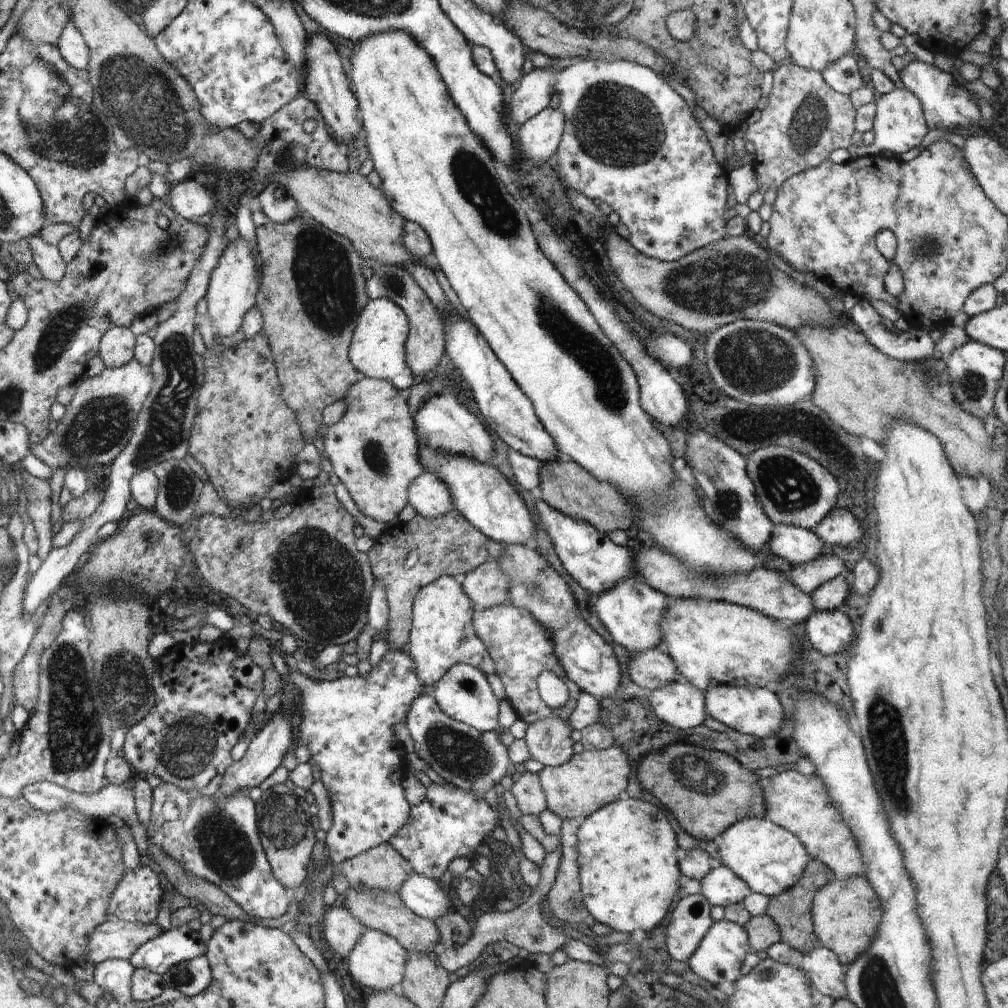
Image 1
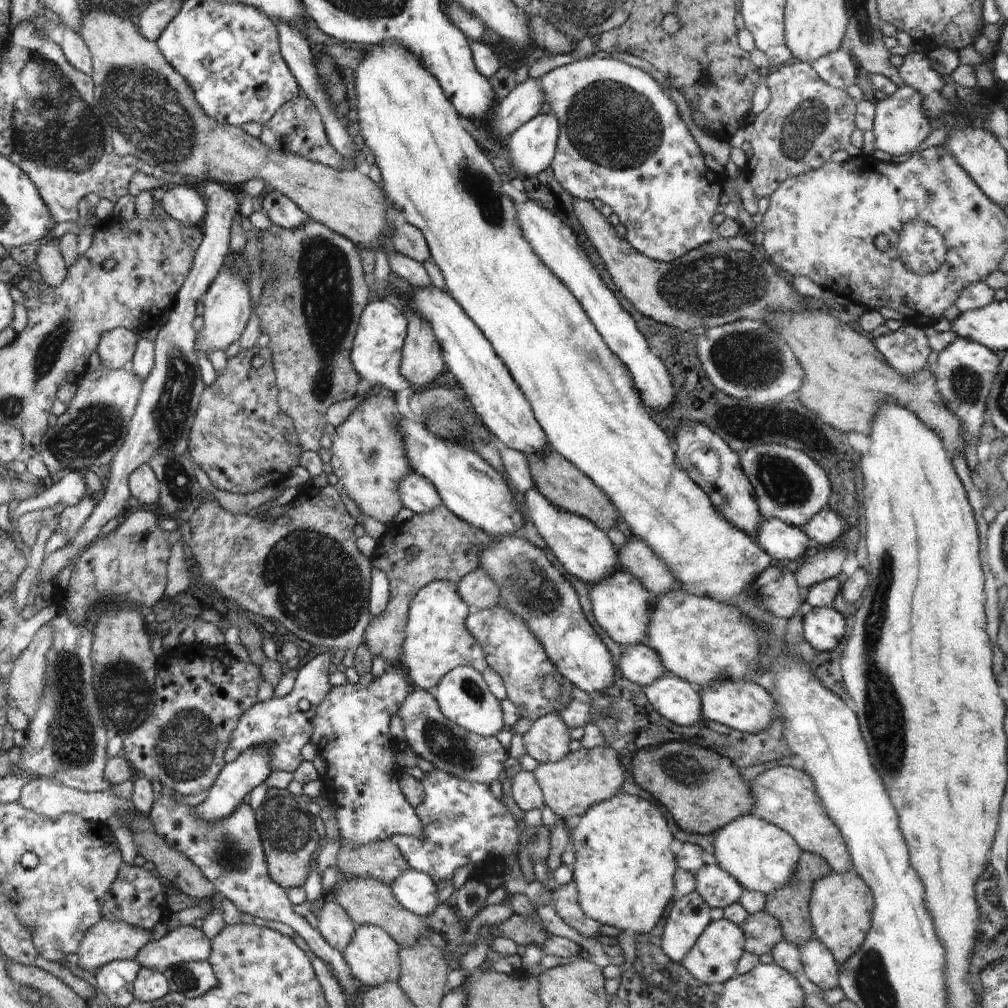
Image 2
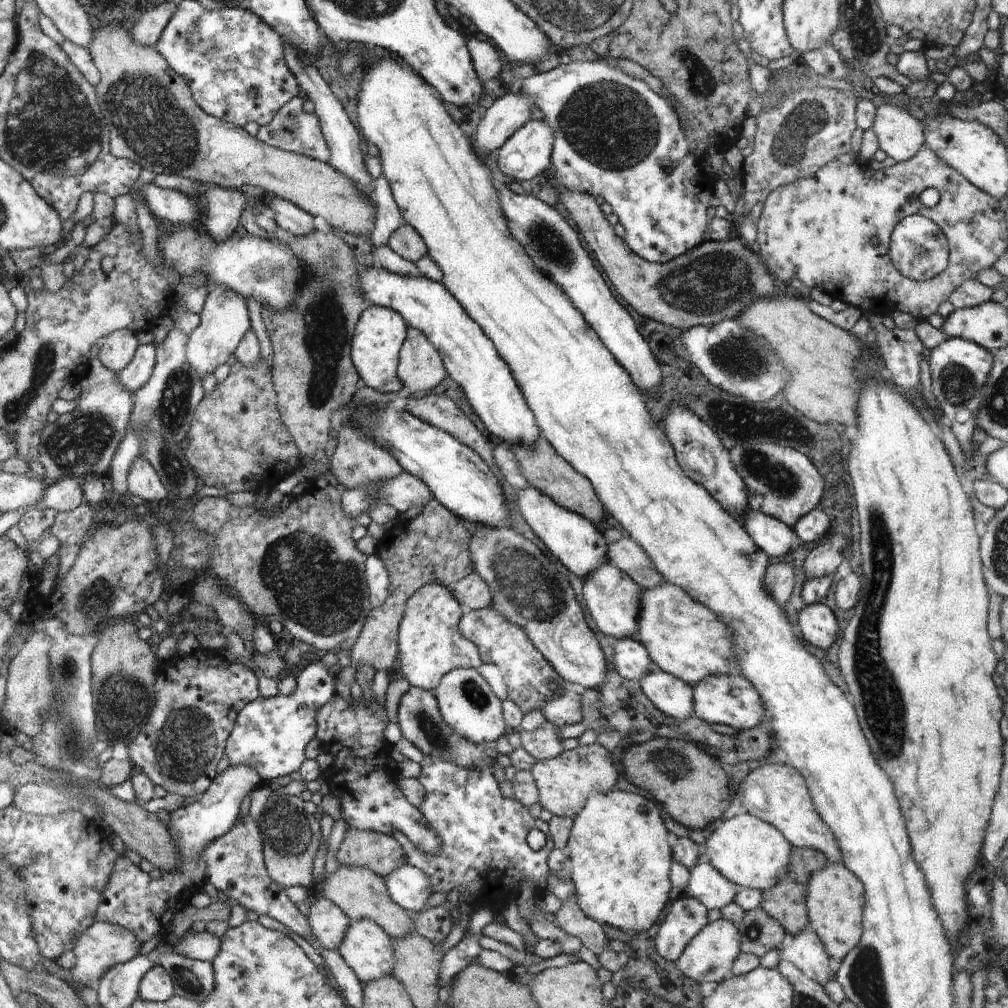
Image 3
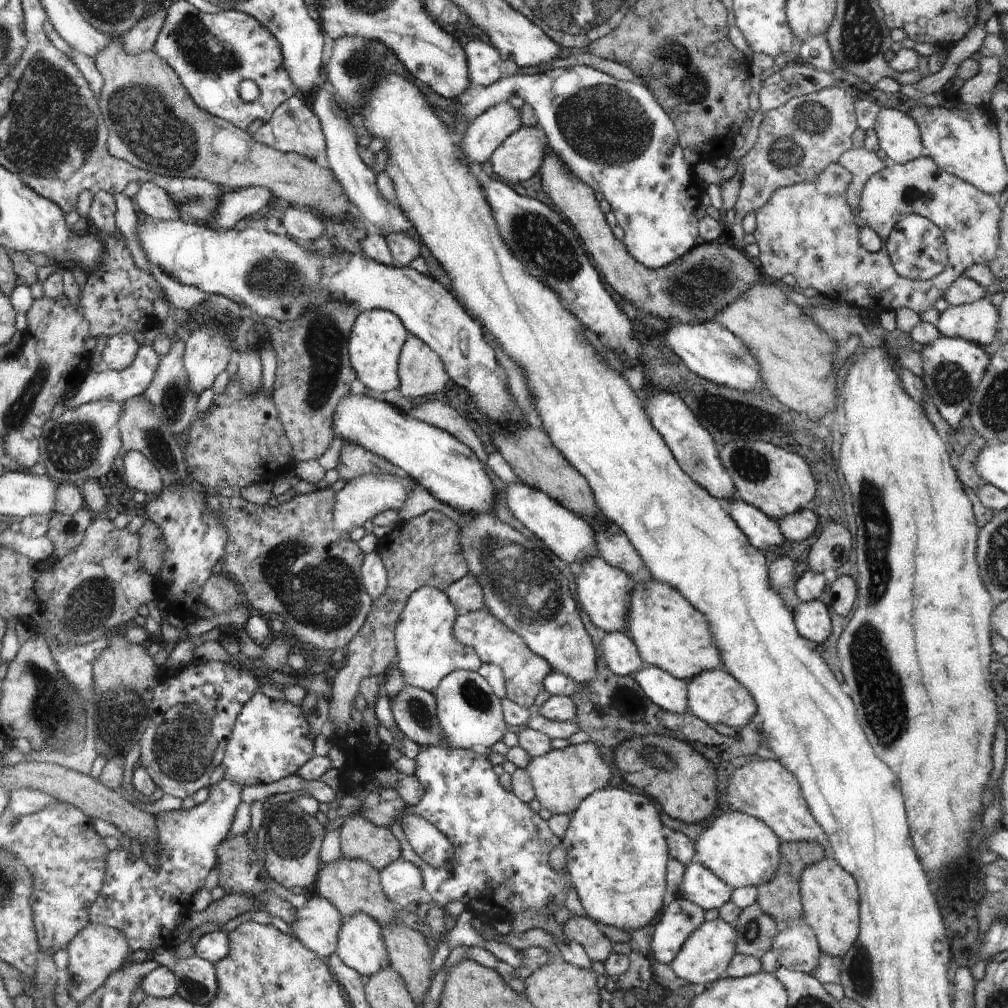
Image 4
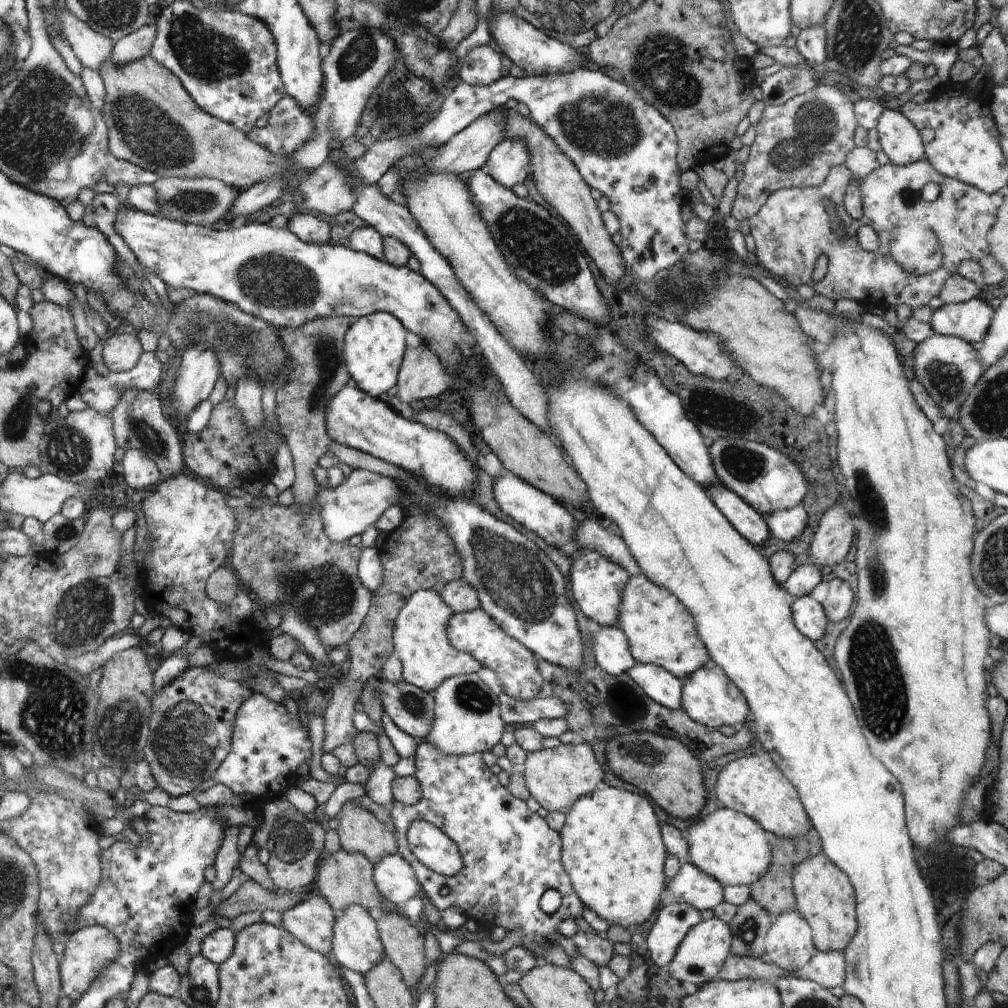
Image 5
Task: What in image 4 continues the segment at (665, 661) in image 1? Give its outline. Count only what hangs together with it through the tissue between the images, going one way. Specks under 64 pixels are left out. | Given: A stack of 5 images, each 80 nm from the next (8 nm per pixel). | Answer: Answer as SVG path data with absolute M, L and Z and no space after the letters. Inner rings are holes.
M606 632L600 644L602 658L610 672L620 677L634 677L645 663L626 632Z

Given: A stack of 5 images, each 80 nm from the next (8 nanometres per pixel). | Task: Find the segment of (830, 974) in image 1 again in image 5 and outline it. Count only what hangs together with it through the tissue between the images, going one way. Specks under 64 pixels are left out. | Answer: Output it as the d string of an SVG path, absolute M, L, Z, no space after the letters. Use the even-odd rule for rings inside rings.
M797 912L768 913L772 926L764 938L765 953L770 963L796 972L808 964L808 960L818 952L812 944L812 930L806 920Z

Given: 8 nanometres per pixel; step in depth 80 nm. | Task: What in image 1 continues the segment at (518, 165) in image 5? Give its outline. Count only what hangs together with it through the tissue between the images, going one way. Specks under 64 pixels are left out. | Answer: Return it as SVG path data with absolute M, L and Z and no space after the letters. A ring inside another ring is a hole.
M547 107L542 110L516 132L519 152L526 156L526 160L532 158L536 164L550 161L560 145L564 133L563 123L564 116L560 108Z

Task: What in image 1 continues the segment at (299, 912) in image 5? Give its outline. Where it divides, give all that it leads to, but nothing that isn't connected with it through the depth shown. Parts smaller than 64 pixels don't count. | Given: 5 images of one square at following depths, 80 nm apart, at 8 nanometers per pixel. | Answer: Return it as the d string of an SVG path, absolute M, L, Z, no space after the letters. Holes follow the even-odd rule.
M339 902L329 906L320 932L332 952L348 957L359 943L363 929L363 925Z

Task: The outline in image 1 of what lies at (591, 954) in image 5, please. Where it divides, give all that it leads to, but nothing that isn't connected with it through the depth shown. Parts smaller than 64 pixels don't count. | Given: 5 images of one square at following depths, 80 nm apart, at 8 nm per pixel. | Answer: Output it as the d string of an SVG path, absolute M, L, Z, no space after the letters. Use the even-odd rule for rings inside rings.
M564 819L561 825L562 858L560 870L548 896L548 908L554 917L568 924L585 924L592 928L596 924L590 912L584 908L578 870L577 833L580 821Z

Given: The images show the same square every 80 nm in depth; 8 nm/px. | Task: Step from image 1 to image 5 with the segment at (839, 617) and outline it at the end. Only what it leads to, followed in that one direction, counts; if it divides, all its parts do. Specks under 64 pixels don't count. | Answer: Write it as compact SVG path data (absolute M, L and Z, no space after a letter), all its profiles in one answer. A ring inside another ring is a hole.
M812 596L797 597L790 608L794 626L800 634L812 642L824 636L828 618L826 618L821 604Z

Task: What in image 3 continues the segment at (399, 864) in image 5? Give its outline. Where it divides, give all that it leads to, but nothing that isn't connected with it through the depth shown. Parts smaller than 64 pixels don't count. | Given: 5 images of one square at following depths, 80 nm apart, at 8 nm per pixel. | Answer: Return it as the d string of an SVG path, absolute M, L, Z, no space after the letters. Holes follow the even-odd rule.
M409 864L400 865L400 868L384 878L391 899L409 911L422 910L434 893L428 877L419 868Z

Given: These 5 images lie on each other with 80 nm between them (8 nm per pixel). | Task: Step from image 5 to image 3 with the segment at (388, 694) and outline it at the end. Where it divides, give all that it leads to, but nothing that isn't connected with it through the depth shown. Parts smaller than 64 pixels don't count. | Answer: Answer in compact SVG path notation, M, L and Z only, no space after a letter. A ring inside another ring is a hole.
M410 687L402 696L398 706L399 727L404 735L422 754L444 761L454 761L458 766L466 769L490 769L498 766L494 760L500 755L496 751L496 742L478 743L466 740L451 726L447 725L439 711L438 698L433 691L427 691L420 687Z

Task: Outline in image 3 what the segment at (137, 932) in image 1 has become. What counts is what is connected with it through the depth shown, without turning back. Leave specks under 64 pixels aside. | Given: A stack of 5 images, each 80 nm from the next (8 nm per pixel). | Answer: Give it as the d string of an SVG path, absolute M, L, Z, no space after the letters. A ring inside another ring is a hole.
M95 921L80 935L78 943L73 948L76 956L74 967L70 969L72 980L69 984L74 989L77 986L95 987L97 980L100 980L115 964L126 962L140 955L141 942L135 933L130 932L123 926Z

